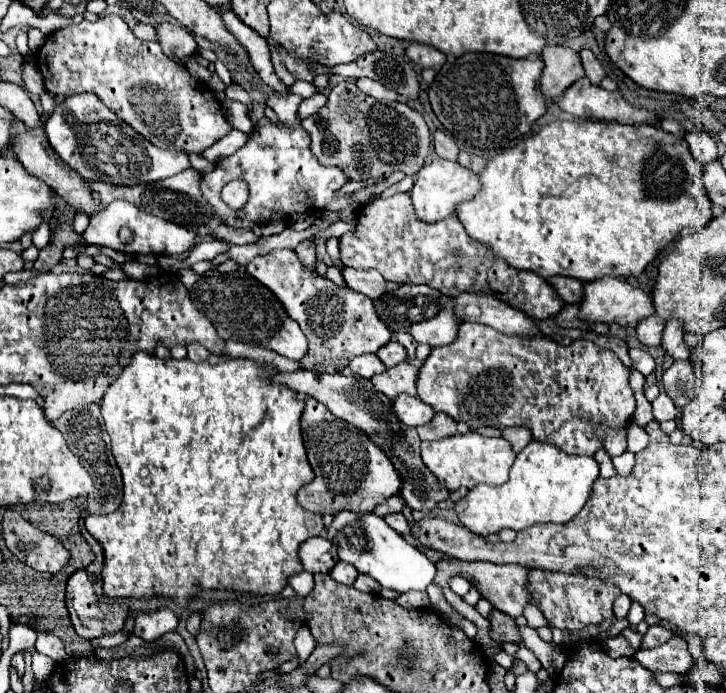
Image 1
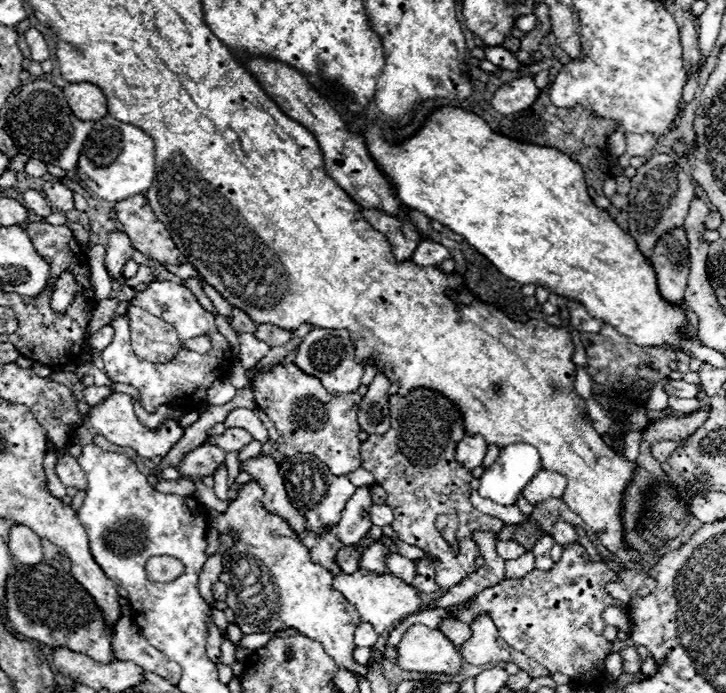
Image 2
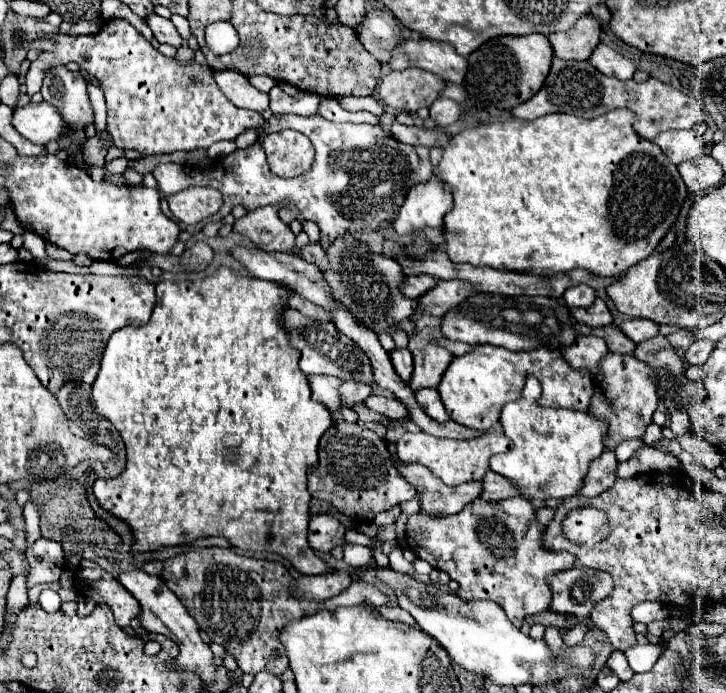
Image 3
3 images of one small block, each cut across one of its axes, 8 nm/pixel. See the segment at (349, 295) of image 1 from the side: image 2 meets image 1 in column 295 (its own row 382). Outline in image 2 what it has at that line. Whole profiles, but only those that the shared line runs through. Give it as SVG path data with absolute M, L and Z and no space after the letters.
M290 362L276 364L268 372L258 372L252 382L256 406L270 416L280 434L280 438L276 440L278 452L282 452L284 456L294 456L300 452L316 454L336 476L346 476L352 470L360 468L360 440L356 438L360 426L356 414L366 388L368 386L360 386L360 390L352 394L332 398L332 394L324 390L318 378L304 374Z

